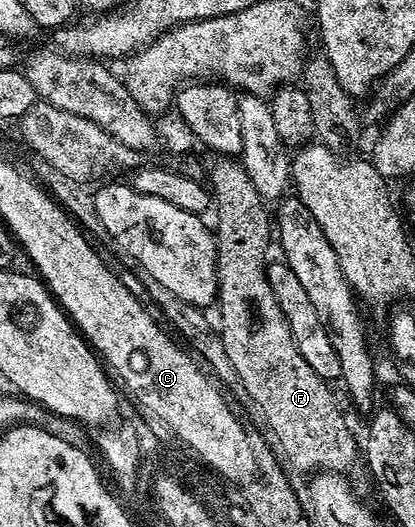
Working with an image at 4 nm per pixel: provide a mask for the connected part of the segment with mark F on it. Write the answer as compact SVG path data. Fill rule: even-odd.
M215 156L211 162L211 182L209 189L214 201L219 206L219 219L213 222L213 233L217 247L219 264L219 322L223 325L221 337L225 344L227 362L235 369L243 390L255 401L257 409L263 413L267 426L271 429L270 437L277 443L278 449L288 454L299 466L323 466L319 468L343 468L351 466L355 457L360 457L361 446L355 443L343 414L339 411L339 402L330 390L328 379L317 376L309 364L305 364L305 356L297 352L297 344L293 340L293 332L285 320L285 312L281 312L281 304L277 304L277 296L267 279L267 237L272 237L273 222L267 219L268 207L253 186L245 167L235 156Z

